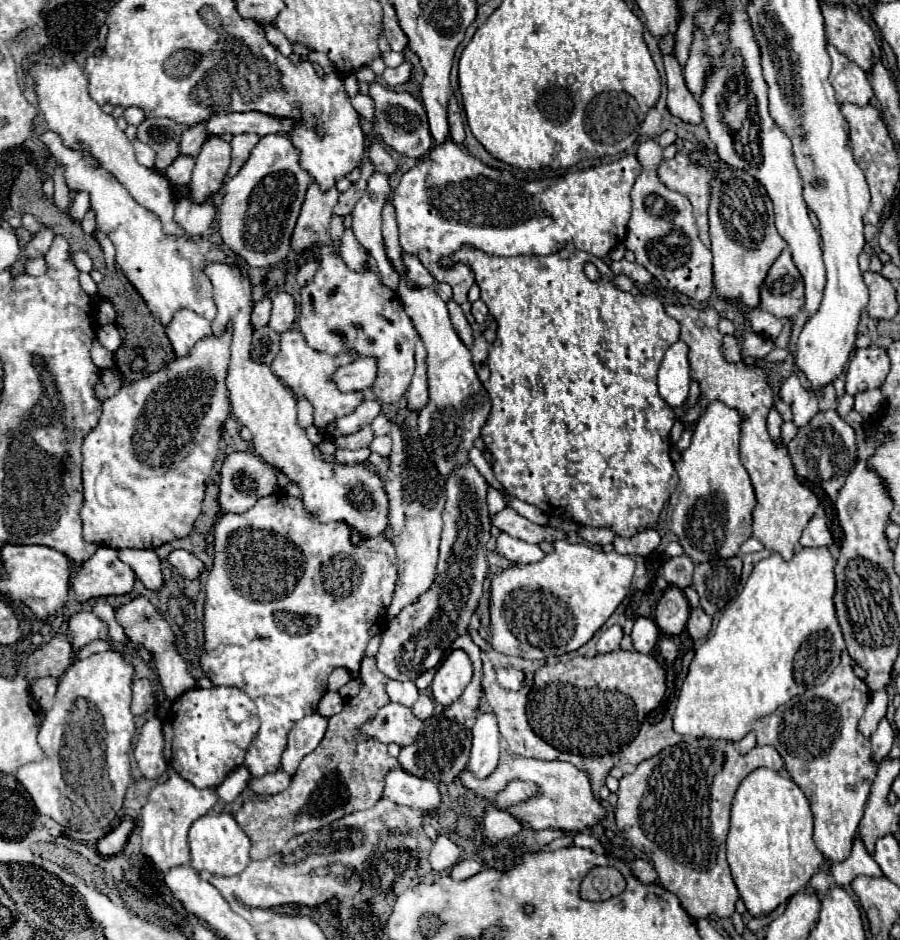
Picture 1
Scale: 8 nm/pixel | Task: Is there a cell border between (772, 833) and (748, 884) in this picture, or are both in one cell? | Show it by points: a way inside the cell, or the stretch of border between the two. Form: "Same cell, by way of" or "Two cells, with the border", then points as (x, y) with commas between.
Same cell, by way of (746, 876)

